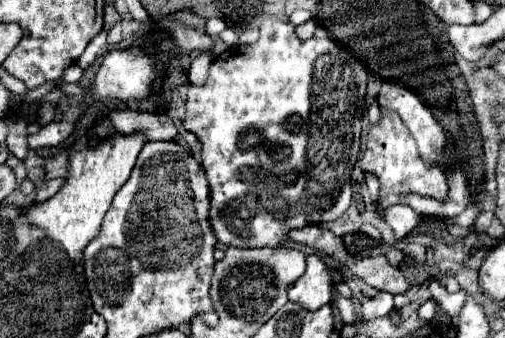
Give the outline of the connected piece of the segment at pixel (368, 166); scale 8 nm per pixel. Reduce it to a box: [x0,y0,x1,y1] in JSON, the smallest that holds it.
[359,110,449,212]

